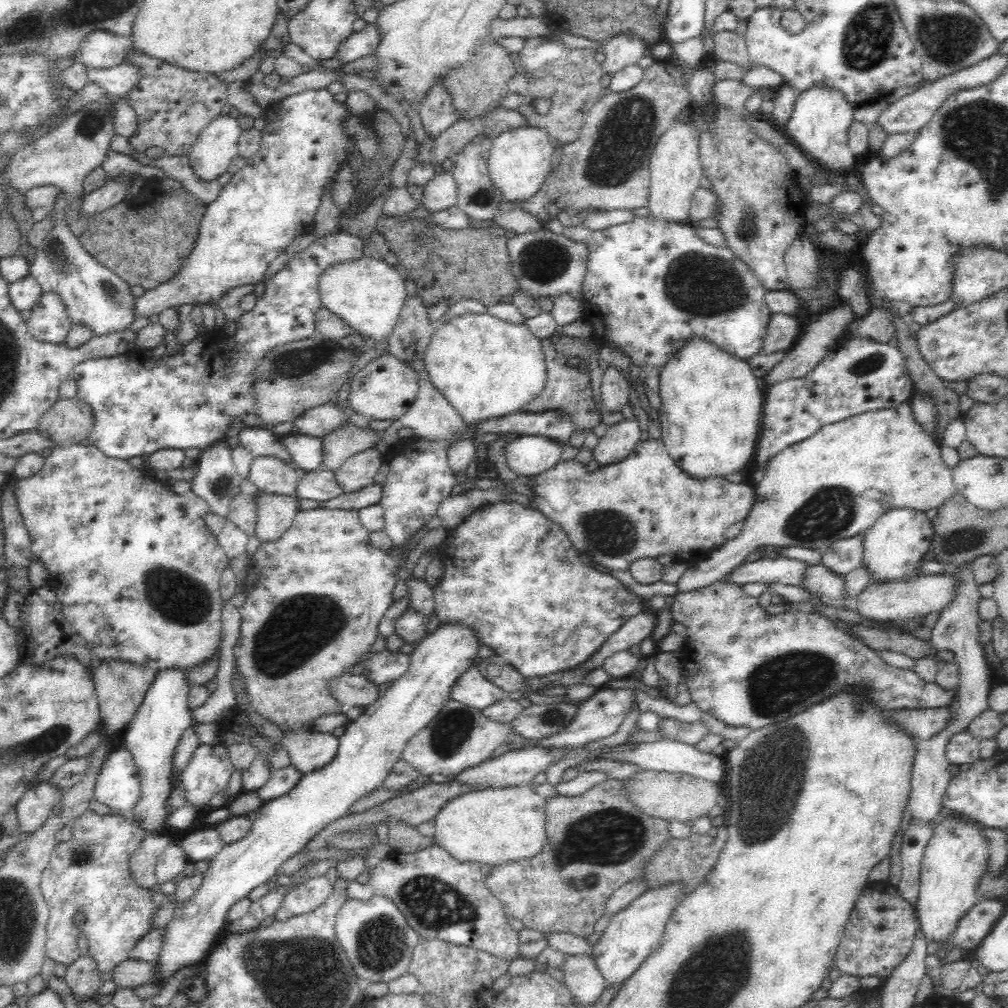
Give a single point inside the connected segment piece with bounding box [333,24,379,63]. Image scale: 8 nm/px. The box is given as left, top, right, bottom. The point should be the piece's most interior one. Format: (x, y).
(361, 43)

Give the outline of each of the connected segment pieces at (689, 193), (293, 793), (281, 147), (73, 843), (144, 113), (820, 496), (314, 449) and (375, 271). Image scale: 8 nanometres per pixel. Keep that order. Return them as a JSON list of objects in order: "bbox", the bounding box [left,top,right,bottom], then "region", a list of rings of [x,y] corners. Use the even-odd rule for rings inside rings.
[{"bbox":[648,121,704,224],"region":[[[673,121],[670,128],[660,136],[649,160],[650,194],[648,210],[650,215],[664,222],[688,224],[693,196],[698,187],[704,184],[702,165],[699,163],[698,135],[693,121],[690,124],[677,124]]]},{"bbox":[155,621,480,984],"region":[[[462,621],[440,622],[440,624],[427,633],[417,643],[416,648],[409,655],[410,667],[408,672],[376,700],[363,714],[344,726],[344,734],[338,738],[337,754],[319,769],[312,769],[309,773],[302,773],[300,780],[292,786],[288,792],[267,800],[261,806],[260,817],[254,822],[250,834],[234,842],[226,844],[224,849],[216,854],[214,860],[210,860],[209,869],[203,876],[203,883],[196,890],[196,894],[190,898],[189,904],[180,906],[175,910],[175,915],[170,918],[169,925],[164,928],[163,952],[155,964],[156,981],[160,984],[170,975],[181,968],[198,964],[208,952],[214,948],[217,936],[221,928],[226,924],[227,910],[256,886],[264,884],[274,875],[278,867],[286,862],[290,856],[300,852],[301,848],[325,826],[340,818],[347,816],[354,803],[360,798],[370,794],[372,790],[381,788],[386,777],[392,772],[394,764],[402,759],[408,742],[419,731],[422,731],[428,723],[440,713],[440,710],[450,702],[450,690],[459,676],[474,666],[474,660],[479,658],[480,637],[474,631],[474,627],[462,623]]]},{"bbox":[132,88,356,320],"region":[[[309,88],[300,91],[296,94],[291,94],[286,98],[272,101],[265,109],[265,126],[261,133],[261,146],[260,152],[256,156],[247,159],[245,166],[238,172],[231,176],[230,181],[222,187],[222,192],[218,195],[218,198],[214,202],[210,202],[207,205],[206,211],[200,222],[198,238],[196,238],[196,247],[193,252],[188,256],[185,261],[185,266],[169,281],[163,282],[160,286],[153,289],[147,289],[144,293],[133,300],[132,314],[133,320],[140,320],[140,318],[148,319],[153,314],[160,314],[162,310],[168,310],[168,308],[179,307],[184,304],[191,304],[194,301],[199,303],[208,303],[211,298],[219,299],[220,295],[227,288],[234,288],[236,286],[242,286],[243,284],[257,283],[262,277],[265,276],[268,267],[272,264],[287,246],[290,246],[295,238],[299,235],[305,235],[313,233],[314,221],[313,218],[317,212],[317,208],[320,202],[321,188],[324,184],[333,183],[332,176],[335,175],[337,170],[337,160],[346,160],[346,154],[350,154],[352,150],[356,150],[352,142],[348,141],[344,133],[340,130],[340,121],[346,116],[351,116],[345,109],[345,104],[334,103],[332,101],[332,95],[326,88],[315,89]]]},{"bbox":[39,810,157,975],"region":[[[90,810],[82,814],[82,817],[74,819],[70,825],[73,830],[72,837],[66,842],[56,844],[48,866],[42,871],[39,884],[49,906],[45,926],[45,956],[66,968],[72,966],[78,958],[85,956],[77,948],[76,938],[79,934],[86,934],[90,944],[86,957],[95,962],[101,975],[112,974],[115,966],[128,960],[136,944],[150,932],[149,920],[156,915],[157,907],[153,903],[152,894],[132,878],[130,871],[130,858],[149,832],[131,816],[100,816]],[[76,914],[83,916],[80,918],[82,922],[74,921]]]},{"bbox":[124,50,228,156],"region":[[[134,50],[125,55],[124,61],[137,68],[139,72],[138,80],[125,94],[136,115],[135,133],[127,138],[128,148],[144,155],[148,152],[148,148],[162,148],[166,150],[166,154],[172,156],[188,155],[204,127],[222,114],[220,110],[228,100],[228,84],[213,74],[190,72]]]},{"bbox":[675,402,956,592],"region":[[[907,402],[821,426],[808,438],[775,454],[765,465],[764,478],[755,487],[756,498],[741,533],[724,546],[714,548],[706,560],[698,563],[696,570],[687,568],[675,582],[677,592],[690,592],[722,581],[757,546],[802,546],[823,551],[838,539],[864,534],[885,512],[912,510],[925,513],[940,508],[956,493],[953,470],[942,461],[940,445],[935,444],[931,436],[926,436],[921,426],[914,422]]]},{"bbox":[281,434,323,471],"region":[[[289,434],[281,438],[286,450],[292,455],[294,463],[303,470],[314,471],[321,466],[323,444],[321,437],[309,434]]]},{"bbox":[320,256,406,345],"region":[[[363,256],[358,261],[337,265],[320,277],[322,306],[336,313],[362,339],[370,339],[376,345],[389,343],[406,302],[404,284],[395,268],[382,260]]]}]

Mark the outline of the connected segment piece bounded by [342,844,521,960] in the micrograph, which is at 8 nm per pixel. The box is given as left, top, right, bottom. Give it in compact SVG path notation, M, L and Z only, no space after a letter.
M437 844L410 854L398 854L398 849L394 850L386 862L378 862L369 869L364 860L351 858L348 872L342 877L352 881L366 874L374 894L390 899L422 939L437 938L454 945L470 946L504 960L519 957L519 931L510 926L501 902L486 888L481 863L456 860Z

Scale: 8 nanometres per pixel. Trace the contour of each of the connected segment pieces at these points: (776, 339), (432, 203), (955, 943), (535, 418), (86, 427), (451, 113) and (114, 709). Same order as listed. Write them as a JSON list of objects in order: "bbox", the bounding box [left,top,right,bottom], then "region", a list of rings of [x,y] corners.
[{"bbox":[761,313,804,353],"region":[[[773,313],[770,316],[770,325],[761,352],[770,353],[791,349],[802,334],[803,324],[804,321],[797,315]]]},{"bbox":[416,171,458,212],"region":[[[440,171],[426,186],[416,192],[423,206],[433,212],[457,206],[458,187],[452,171]]]},{"bbox":[928,898,1003,955],"region":[[[982,898],[959,918],[947,939],[929,942],[928,955],[942,949],[976,949],[1003,912],[1003,900]]]},{"bbox":[478,410,574,443],"region":[[[549,410],[544,412],[522,411],[508,414],[502,418],[492,418],[480,424],[478,432],[519,433],[530,436],[547,436],[562,443],[568,443],[568,438],[574,432],[572,417],[564,411]]]},{"bbox":[37,398,95,447],"region":[[[58,398],[39,418],[37,430],[54,447],[81,444],[88,438],[95,418],[90,406],[74,398]]]},{"bbox":[420,86,459,138],"region":[[[434,86],[424,102],[420,104],[420,116],[424,130],[429,138],[440,136],[447,128],[459,120],[452,106],[452,99],[443,86]]]},{"bbox":[93,659,156,738],"region":[[[101,659],[95,668],[93,682],[96,699],[99,703],[100,727],[105,731],[105,736],[110,738],[125,729],[126,725],[133,720],[154,680],[156,671],[144,665],[116,659]]]}]

